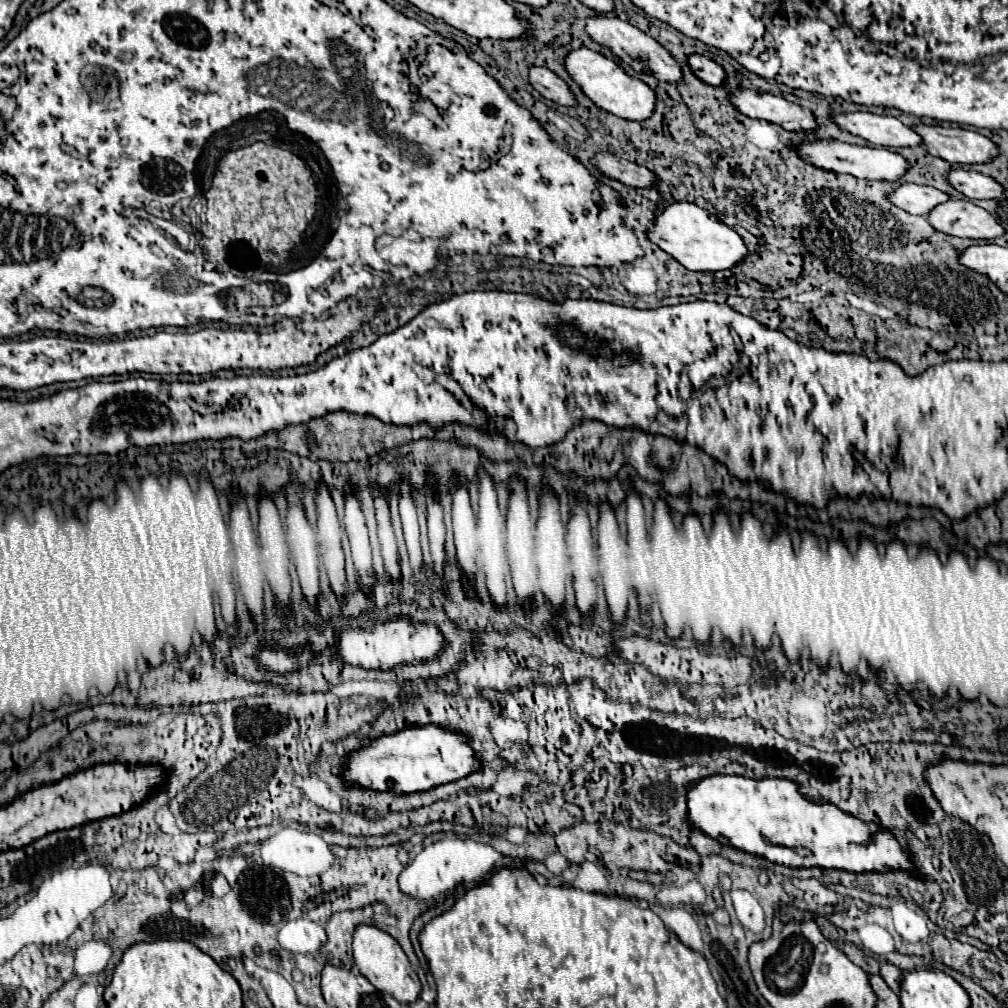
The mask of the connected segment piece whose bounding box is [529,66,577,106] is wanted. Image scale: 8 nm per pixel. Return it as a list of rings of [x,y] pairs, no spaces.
[[[531,66],[531,68],[529,68],[529,82],[531,82],[531,86],[533,86],[543,98],[553,100],[555,104],[561,104],[561,106],[577,106],[575,94],[573,94],[571,88],[567,86],[567,82],[561,80],[553,70]]]

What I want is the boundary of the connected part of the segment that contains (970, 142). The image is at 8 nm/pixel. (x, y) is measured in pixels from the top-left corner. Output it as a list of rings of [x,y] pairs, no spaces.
[[[919,124],[913,128],[923,138],[923,146],[927,148],[927,152],[947,162],[983,164],[997,156],[997,144],[993,144],[987,136],[979,132],[927,124]]]

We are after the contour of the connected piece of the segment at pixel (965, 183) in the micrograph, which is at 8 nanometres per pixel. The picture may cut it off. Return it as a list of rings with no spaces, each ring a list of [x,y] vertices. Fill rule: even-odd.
[[[963,168],[951,170],[949,182],[955,190],[963,192],[967,198],[989,200],[989,198],[999,198],[1003,194],[1003,188],[1001,184],[997,184],[997,180],[973,170],[963,170]]]

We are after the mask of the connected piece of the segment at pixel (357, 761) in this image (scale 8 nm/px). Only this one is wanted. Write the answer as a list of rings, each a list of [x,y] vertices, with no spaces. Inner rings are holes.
[[[429,724],[421,728],[405,728],[391,736],[381,736],[373,740],[371,746],[351,752],[343,778],[351,784],[359,784],[371,790],[393,790],[399,794],[409,794],[459,780],[475,770],[479,770],[479,760],[469,746],[469,738],[465,734],[455,734],[441,726]]]

